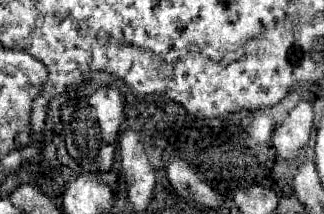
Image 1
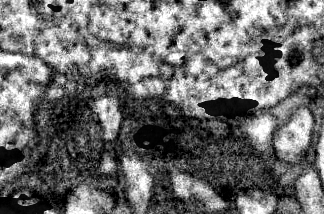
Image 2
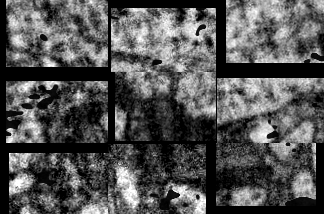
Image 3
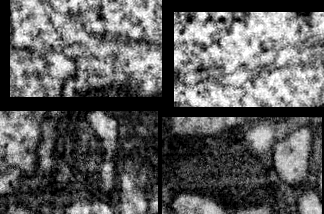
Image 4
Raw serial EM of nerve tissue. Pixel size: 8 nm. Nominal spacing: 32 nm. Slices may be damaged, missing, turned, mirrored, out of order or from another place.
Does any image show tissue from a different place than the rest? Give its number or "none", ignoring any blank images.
none

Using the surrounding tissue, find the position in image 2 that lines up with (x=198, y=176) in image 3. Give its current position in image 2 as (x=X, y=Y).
(x=209, y=175)

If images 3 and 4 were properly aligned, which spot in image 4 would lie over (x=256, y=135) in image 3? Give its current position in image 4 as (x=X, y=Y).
(x=252, y=138)

